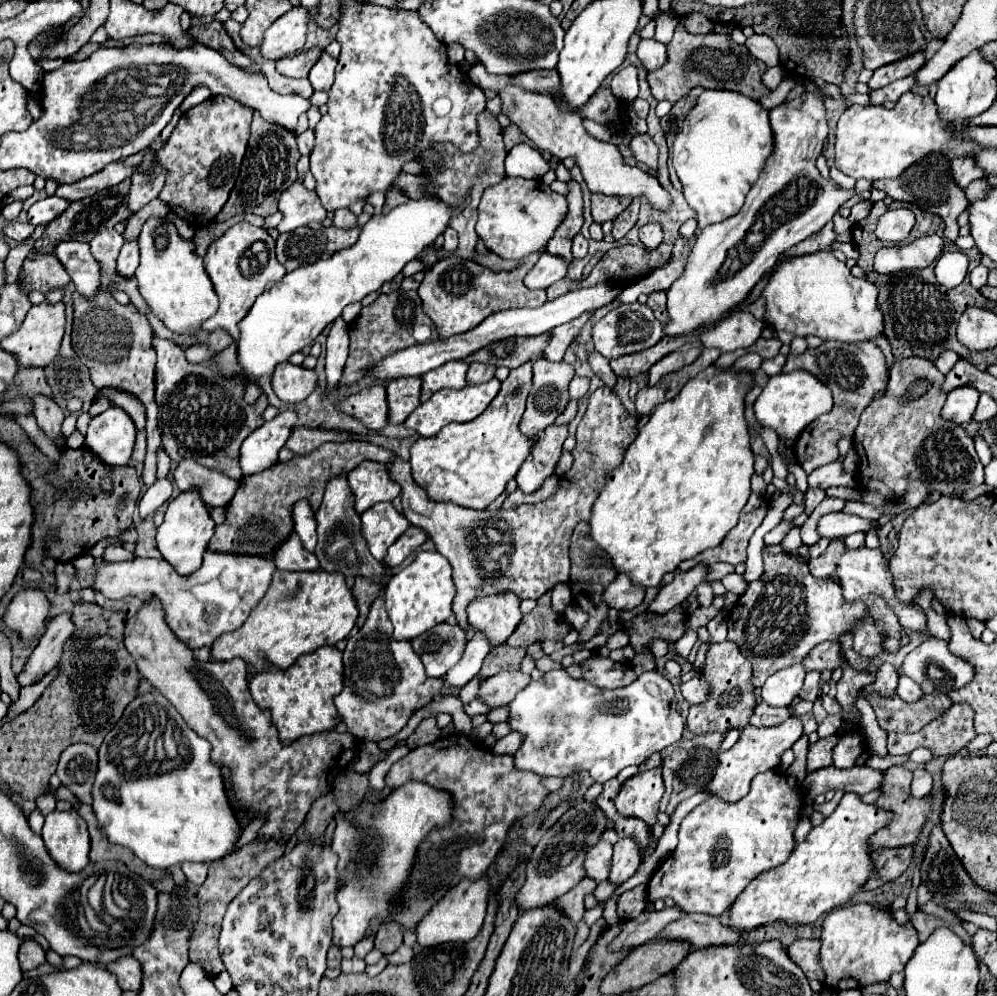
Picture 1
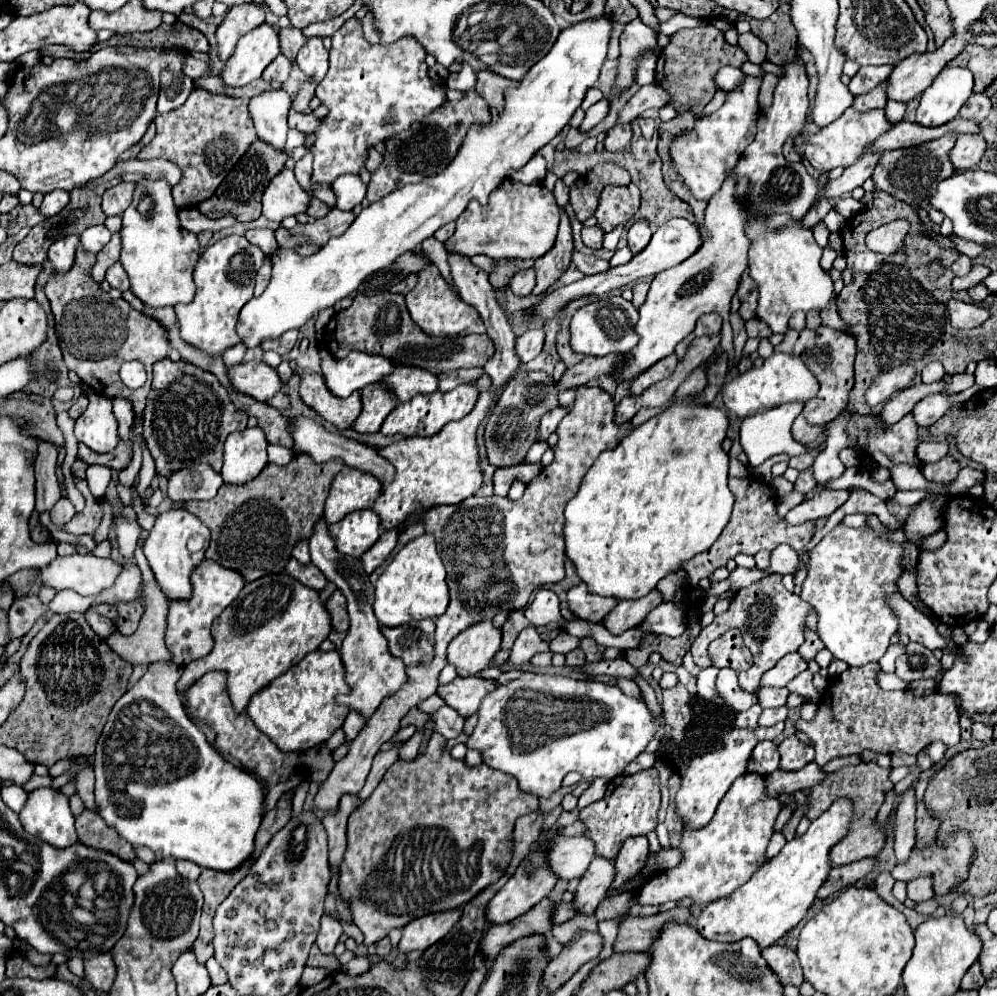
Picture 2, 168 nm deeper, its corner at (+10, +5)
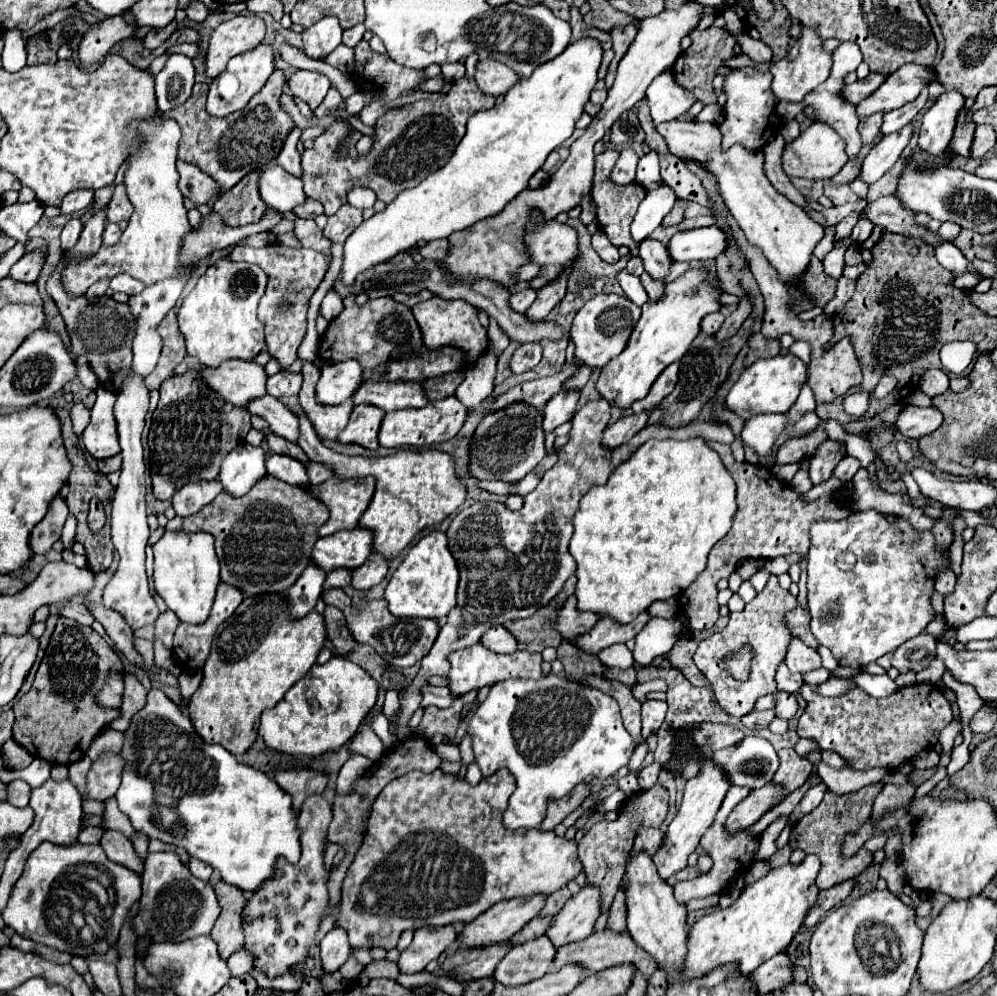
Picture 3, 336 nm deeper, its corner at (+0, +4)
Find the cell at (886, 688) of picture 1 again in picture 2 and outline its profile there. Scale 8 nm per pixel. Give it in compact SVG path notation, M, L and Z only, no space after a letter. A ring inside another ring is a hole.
M869 663L863 667L849 667L837 677L829 689L829 699L823 699L813 721L797 721L797 731L805 733L815 747L815 761L819 765L829 763L835 757L859 755L863 749L871 751L905 751L919 753L925 745L933 741L943 741L953 747L961 739L957 697L931 693L925 697L915 697L909 691L883 691L877 683L877 673L881 667ZM873 685L873 699L871 689ZM833 693L833 697L831 697Z

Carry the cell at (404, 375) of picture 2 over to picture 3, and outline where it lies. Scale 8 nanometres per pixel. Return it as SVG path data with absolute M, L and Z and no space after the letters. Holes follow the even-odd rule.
M363 382L351 396L353 406L371 404L383 412L403 410L403 408L421 408L429 400L421 396L419 382Z

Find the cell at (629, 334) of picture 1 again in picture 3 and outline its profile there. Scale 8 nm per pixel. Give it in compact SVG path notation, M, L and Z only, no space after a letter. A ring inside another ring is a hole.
M597 294L589 302L585 302L585 306L573 318L573 326L569 334L575 344L575 356L587 366L601 368L611 358L623 352L639 316L641 316L641 308L635 306L629 298L617 294Z

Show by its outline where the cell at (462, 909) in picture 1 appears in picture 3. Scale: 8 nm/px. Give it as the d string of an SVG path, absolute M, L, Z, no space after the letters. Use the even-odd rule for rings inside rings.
M453 926L445 928L419 928L415 930L415 938L411 946L401 952L399 970L403 974L423 972L431 960L437 960L453 942L457 940L457 932Z

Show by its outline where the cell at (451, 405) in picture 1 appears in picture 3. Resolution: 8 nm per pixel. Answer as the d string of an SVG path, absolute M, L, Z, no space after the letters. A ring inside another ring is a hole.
M453 396L439 400L439 402L429 402L427 406L417 408L417 410L409 408L409 410L401 410L401 412L389 412L389 414L385 414L381 428L379 428L379 446L385 446L385 448L399 448L399 446L421 448L421 446L441 444L441 442L447 442L447 440L457 436L465 418L467 418L467 408Z

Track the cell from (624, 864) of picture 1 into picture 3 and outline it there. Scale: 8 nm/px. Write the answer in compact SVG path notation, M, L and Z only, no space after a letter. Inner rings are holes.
M593 886L581 888L579 894L571 896L559 914L553 918L545 936L553 942L555 948L585 940L593 934L593 924L599 918L601 896Z

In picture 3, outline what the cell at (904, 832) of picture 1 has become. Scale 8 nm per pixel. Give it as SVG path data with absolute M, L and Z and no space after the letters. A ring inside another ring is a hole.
M869 784L865 788L861 788L859 792L853 794L845 794L845 796L833 796L831 792L825 792L823 802L809 812L807 816L803 816L793 828L791 828L791 838L789 838L789 846L791 850L803 850L805 854L815 854L821 860L821 870L817 874L817 888L819 890L827 890L833 888L835 884L841 884L845 880L853 880L857 878L873 860L873 854L867 852L865 848L861 848L861 852L857 852L857 856L849 858L849 860L841 860L841 840L845 838L845 832L851 832L853 828L861 826L865 820L869 820L871 816L871 806L873 806L873 798L879 794L883 784Z

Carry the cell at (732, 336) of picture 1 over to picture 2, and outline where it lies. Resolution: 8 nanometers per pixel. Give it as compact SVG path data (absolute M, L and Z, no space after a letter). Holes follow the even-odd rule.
M707 313L707 315L701 315L697 319L697 325L695 325L695 335L697 337L703 337L703 335L719 335L721 333L721 325L723 325L723 317L719 313Z

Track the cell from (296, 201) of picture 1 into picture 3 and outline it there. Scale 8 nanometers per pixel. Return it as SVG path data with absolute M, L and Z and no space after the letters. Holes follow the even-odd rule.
M267 164L259 172L259 196L277 212L291 212L297 204L305 202L303 180L289 176L279 164Z

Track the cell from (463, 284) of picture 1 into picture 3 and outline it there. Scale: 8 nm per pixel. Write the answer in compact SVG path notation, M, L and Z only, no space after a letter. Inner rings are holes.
M435 296L433 300L425 300L413 306L413 316L421 328L423 344L427 350L439 350L443 346L453 346L467 354L467 362L475 362L489 346L487 330L481 326L475 308L469 306L465 300L443 300Z

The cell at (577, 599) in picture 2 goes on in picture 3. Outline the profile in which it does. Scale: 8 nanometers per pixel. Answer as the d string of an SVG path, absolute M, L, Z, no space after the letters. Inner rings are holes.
M569 596L563 604L563 608L559 610L557 618L555 618L555 630L565 640L571 640L573 636L589 632L589 628L593 628L593 624L597 622L597 616L593 616L591 612L587 612L587 614L577 612L575 604L577 602L573 600L573 596Z

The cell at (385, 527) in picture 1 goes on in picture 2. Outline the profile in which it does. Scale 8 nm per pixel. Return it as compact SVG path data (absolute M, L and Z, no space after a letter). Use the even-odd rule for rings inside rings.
M359 509L343 517L339 523L333 523L329 529L339 551L361 557L379 539L381 519L373 509Z

